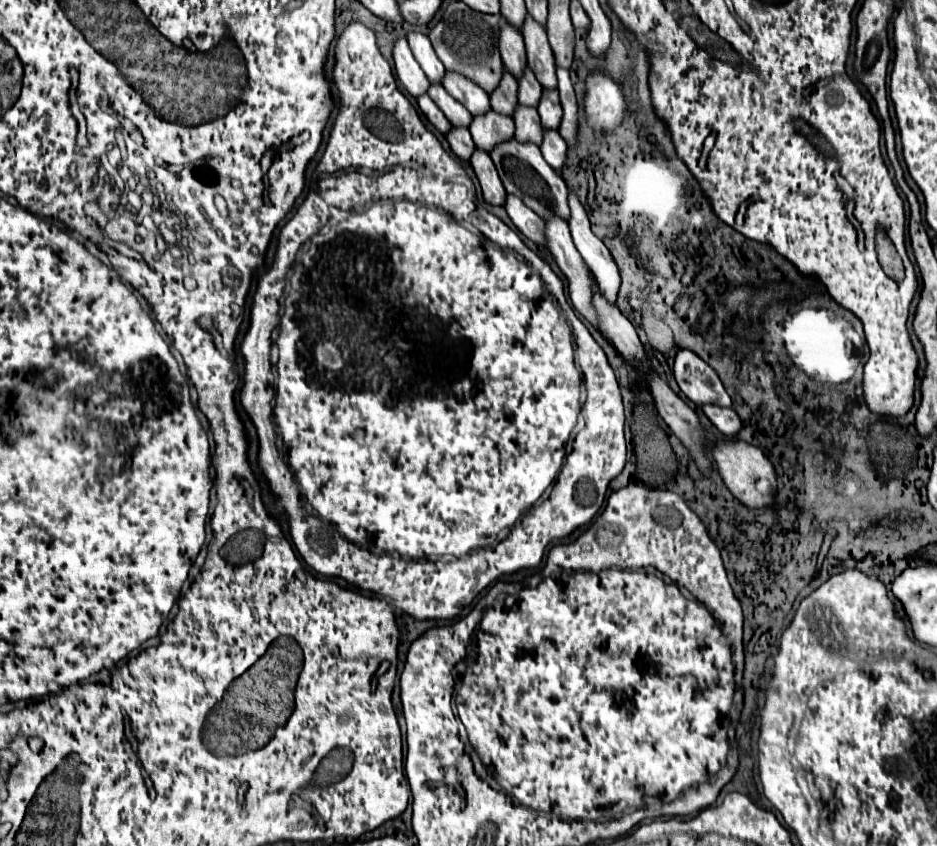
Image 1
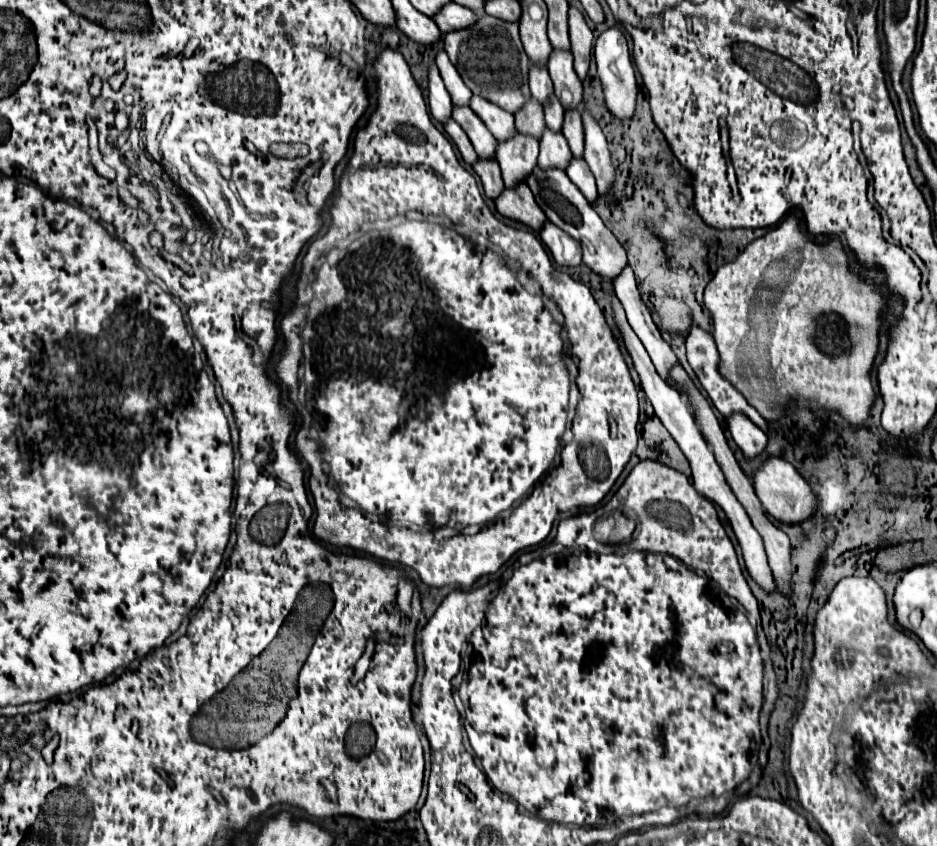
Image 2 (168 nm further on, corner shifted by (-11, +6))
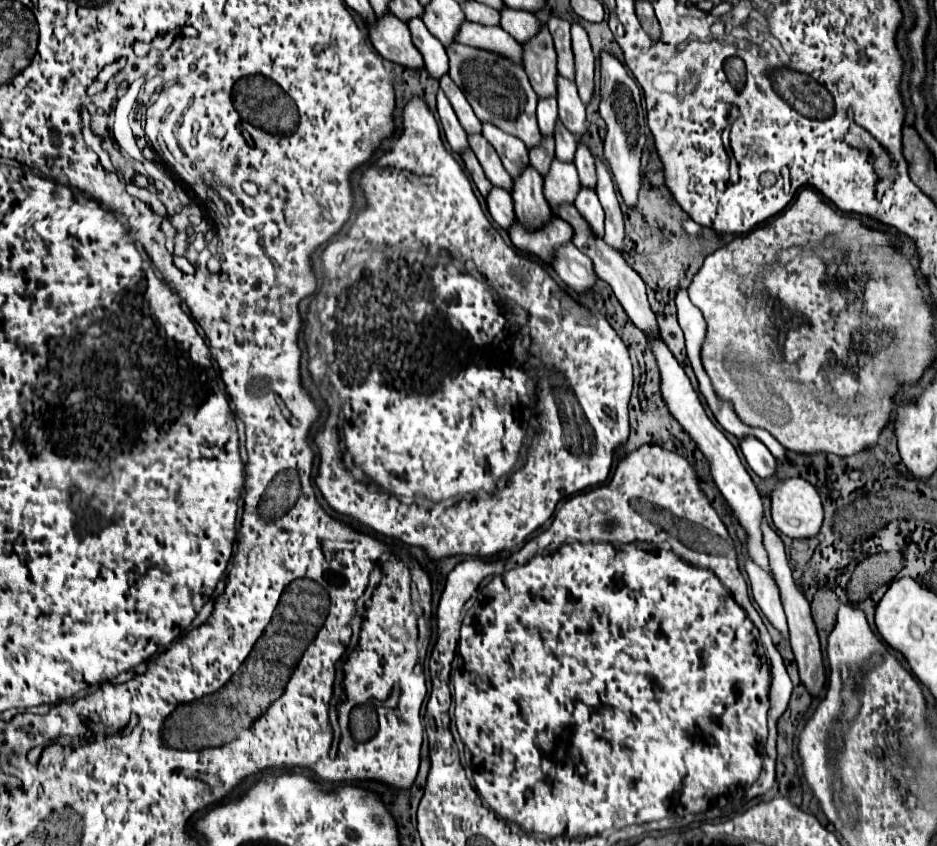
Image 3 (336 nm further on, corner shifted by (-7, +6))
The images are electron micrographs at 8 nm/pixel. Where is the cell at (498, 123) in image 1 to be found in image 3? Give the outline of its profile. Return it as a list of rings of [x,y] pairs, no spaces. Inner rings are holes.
[[[528,166],[520,174],[520,178],[514,180],[512,198],[514,198],[516,216],[520,218],[520,222],[524,222],[526,228],[546,226],[552,220],[550,218],[552,210],[548,206],[548,200],[544,198],[542,176],[532,166]]]

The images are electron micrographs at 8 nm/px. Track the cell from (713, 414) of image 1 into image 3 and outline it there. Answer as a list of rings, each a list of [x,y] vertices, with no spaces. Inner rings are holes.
[[[748,436],[740,442],[742,454],[746,456],[748,466],[760,476],[760,478],[770,478],[776,472],[776,458],[770,454],[770,450],[756,438]]]

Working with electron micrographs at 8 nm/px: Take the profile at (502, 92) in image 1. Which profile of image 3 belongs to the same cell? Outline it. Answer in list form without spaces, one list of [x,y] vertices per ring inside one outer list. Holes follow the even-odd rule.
[[[542,138],[542,144],[538,148],[530,150],[530,164],[544,176],[544,172],[548,172],[548,164],[552,164],[552,160],[556,158],[554,154],[554,140],[552,138]]]

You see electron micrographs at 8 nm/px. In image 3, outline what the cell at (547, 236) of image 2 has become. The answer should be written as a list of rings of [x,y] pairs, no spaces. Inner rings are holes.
[[[564,244],[554,254],[554,270],[562,282],[578,294],[586,294],[598,282],[598,276],[592,268],[592,260],[582,254],[574,244]]]

